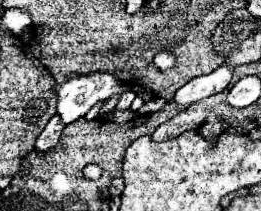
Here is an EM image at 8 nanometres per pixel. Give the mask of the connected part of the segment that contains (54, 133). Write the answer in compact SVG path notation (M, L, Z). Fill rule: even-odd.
M54 114L54 116L50 118L50 122L46 124L46 128L42 130L42 134L38 136L38 140L36 140L36 150L46 152L46 150L50 150L52 146L56 146L58 138L60 138L60 132L62 132L64 128L66 128L66 124L60 120L58 114Z

